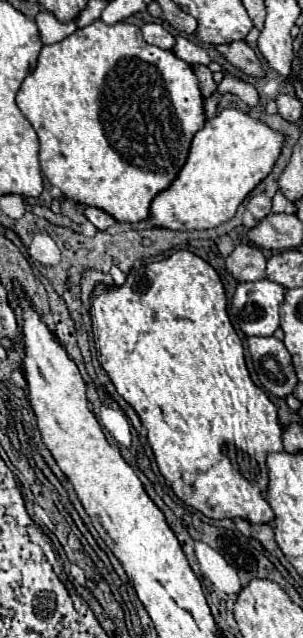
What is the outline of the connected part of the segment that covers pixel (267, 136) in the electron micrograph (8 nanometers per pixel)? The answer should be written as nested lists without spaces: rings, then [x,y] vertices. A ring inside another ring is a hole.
[[[224,109],[194,135],[188,161],[176,181],[156,195],[150,207],[150,221],[156,227],[190,231],[212,229],[234,217],[246,195],[272,171],[286,135],[268,127],[262,119],[240,109]]]

